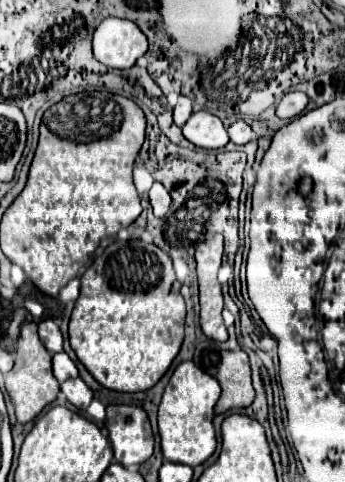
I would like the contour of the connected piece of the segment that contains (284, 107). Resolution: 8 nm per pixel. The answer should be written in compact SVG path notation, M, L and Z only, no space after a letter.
M288 92L282 98L282 102L278 104L276 114L278 114L278 118L292 120L292 118L296 118L296 116L300 116L304 112L306 104L308 104L308 96L304 92Z

